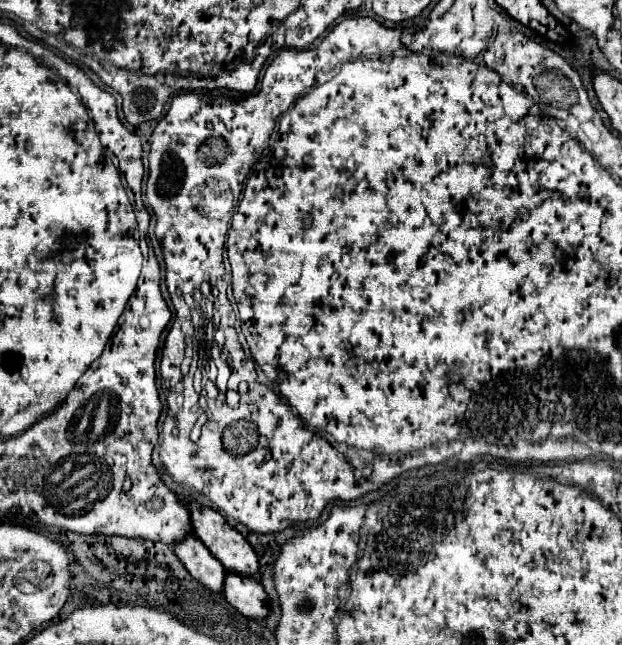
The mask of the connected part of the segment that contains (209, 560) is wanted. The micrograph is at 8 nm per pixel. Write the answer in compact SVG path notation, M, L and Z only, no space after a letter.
M191 535L187 543L177 543L175 553L183 561L193 579L203 583L213 593L223 595L223 581L227 577L227 571L197 537Z

